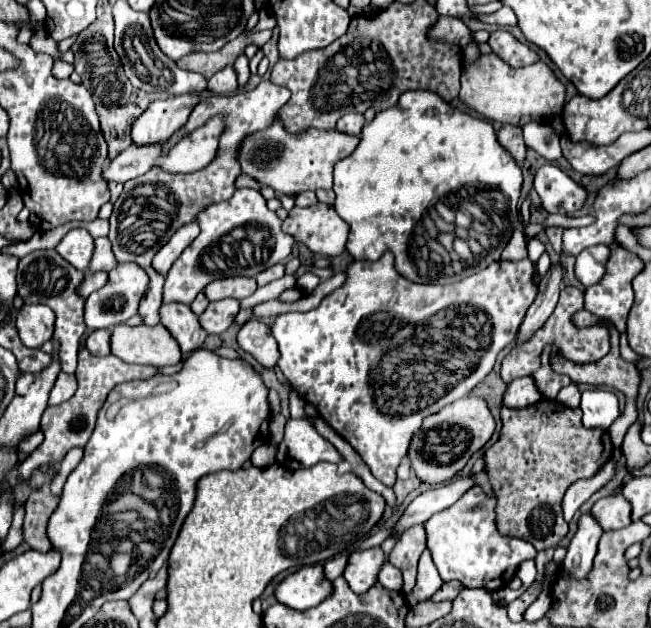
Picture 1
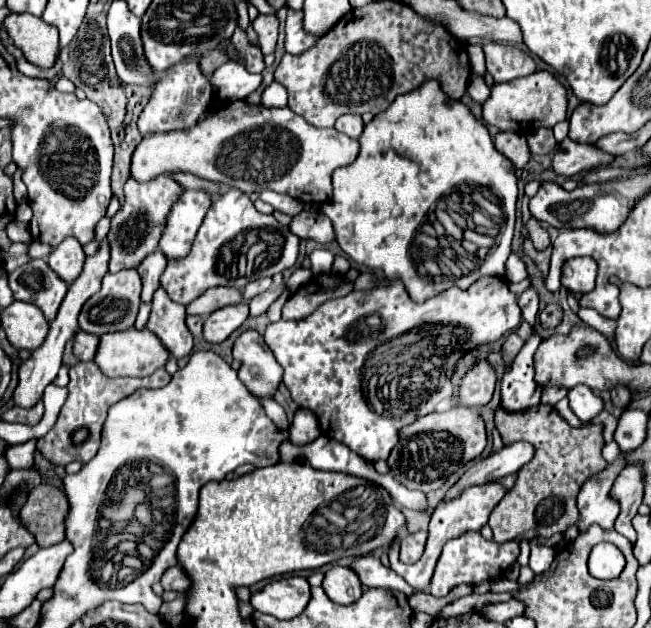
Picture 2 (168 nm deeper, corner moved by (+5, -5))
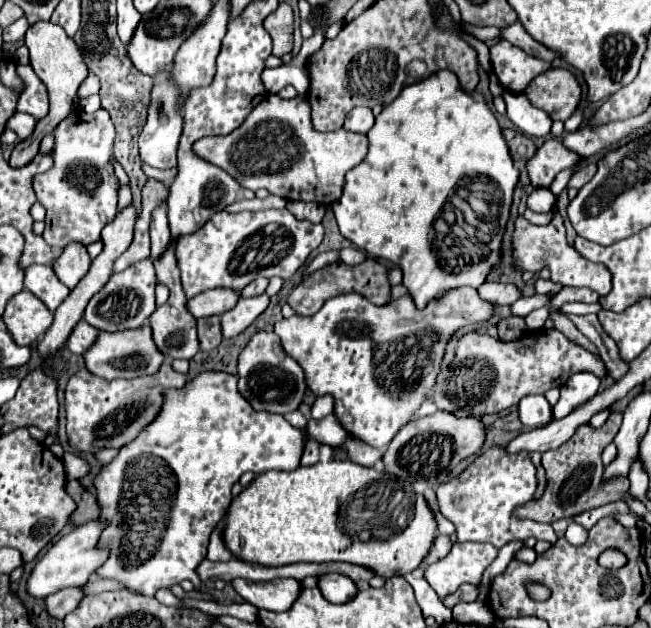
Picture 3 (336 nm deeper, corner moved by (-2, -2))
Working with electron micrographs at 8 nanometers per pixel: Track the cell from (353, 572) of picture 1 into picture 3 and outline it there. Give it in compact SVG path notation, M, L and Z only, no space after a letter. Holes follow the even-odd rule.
M329 573L319 577L319 589L323 597L331 603L347 603L359 591L357 585L349 577L343 577L341 573Z

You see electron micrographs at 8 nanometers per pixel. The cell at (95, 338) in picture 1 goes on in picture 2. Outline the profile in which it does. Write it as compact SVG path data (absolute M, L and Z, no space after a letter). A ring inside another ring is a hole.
M78 330L76 336L74 336L74 344L72 344L72 352L74 356L80 360L80 362L90 362L94 358L98 350L98 338L84 332L84 330Z

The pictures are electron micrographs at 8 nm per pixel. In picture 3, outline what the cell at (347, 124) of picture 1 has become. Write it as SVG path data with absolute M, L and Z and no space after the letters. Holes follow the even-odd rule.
M355 107L349 115L347 115L347 121L345 121L345 129L347 131L355 131L355 133L367 133L371 127L373 127L373 113L369 107Z

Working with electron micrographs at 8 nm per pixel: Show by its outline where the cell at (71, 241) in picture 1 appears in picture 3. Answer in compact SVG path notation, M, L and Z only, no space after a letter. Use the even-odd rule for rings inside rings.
M71 243L55 259L53 271L57 273L61 283L65 283L69 289L73 289L83 279L83 275L89 271L89 265L91 265L91 257L89 257L87 249L83 245Z

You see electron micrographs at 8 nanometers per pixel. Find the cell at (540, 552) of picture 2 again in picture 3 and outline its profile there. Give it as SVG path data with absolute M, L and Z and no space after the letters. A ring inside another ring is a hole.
M491 447L481 457L477 457L459 477L441 483L437 487L437 501L443 517L449 519L457 529L457 541L477 541L503 547L513 539L525 541L527 537L535 537L537 541L555 545L557 535L549 523L517 519L513 515L517 505L533 499L535 487L535 465L527 453L509 455L503 447Z

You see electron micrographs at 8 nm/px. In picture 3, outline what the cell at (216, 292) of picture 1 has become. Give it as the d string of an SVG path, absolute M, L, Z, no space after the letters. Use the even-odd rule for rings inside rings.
M209 289L205 293L195 295L189 299L187 309L193 313L195 319L199 317L209 317L209 315L221 315L229 309L233 309L239 301L239 293L231 289Z

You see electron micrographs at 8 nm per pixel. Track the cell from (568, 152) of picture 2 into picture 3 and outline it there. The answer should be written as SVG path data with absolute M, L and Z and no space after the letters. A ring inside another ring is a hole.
M547 139L543 147L537 149L535 157L527 161L527 171L533 187L549 187L555 175L563 169L577 165L581 157L563 149L561 139Z

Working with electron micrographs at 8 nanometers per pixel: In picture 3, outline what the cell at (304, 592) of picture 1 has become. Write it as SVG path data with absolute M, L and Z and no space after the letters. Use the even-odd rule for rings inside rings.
M233 579L231 581L235 591L251 605L257 609L267 609L267 611L287 611L293 603L295 597L303 591L301 581L297 579L275 579L267 583L253 583L247 579Z

